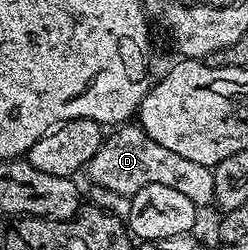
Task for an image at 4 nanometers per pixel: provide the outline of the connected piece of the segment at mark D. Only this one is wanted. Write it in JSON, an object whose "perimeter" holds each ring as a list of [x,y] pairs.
{"perimeter":[[[122,123],[117,126],[113,130],[114,133],[105,138],[102,142],[102,146],[100,147],[100,151],[96,151],[96,155],[92,155],[92,159],[89,163],[86,164],[86,168],[84,170],[85,176],[90,176],[89,184],[91,186],[98,186],[100,188],[107,188],[108,191],[118,192],[122,196],[133,197],[136,191],[140,191],[140,187],[148,187],[148,183],[160,183],[163,187],[173,187],[176,191],[181,191],[187,199],[192,199],[192,203],[199,207],[208,206],[213,202],[214,199],[214,174],[212,172],[211,166],[209,165],[201,165],[200,163],[192,163],[192,159],[183,159],[181,155],[176,155],[176,151],[168,151],[168,147],[160,147],[160,143],[156,143],[153,139],[151,139],[148,134],[143,131],[142,126],[137,123]]]}

